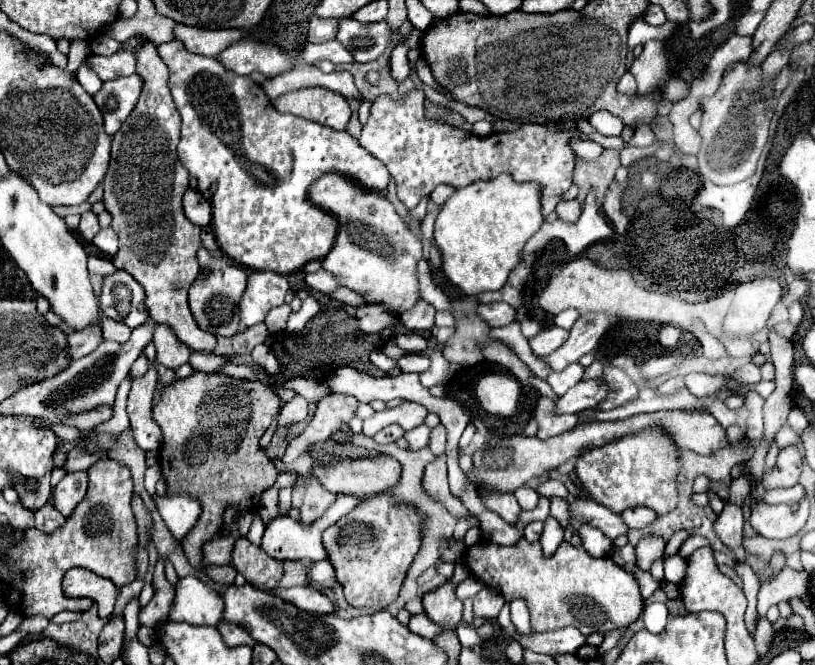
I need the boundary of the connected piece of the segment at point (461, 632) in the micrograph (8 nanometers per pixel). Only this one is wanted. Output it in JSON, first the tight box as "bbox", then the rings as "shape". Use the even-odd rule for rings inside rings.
{"bbox":[455,623,481,647],"shape":[[[457,623],[455,635],[457,635],[457,639],[461,641],[461,645],[465,645],[465,647],[481,645],[481,639],[479,639],[479,635],[475,633],[475,629],[473,629],[473,627],[465,627],[463,623]]]}

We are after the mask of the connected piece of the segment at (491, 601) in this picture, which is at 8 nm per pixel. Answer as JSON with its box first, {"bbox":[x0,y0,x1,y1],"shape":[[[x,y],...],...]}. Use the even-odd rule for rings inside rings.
{"bbox":[473,589,505,617],"shape":[[[483,589],[473,597],[473,617],[497,617],[505,599],[495,589]]]}

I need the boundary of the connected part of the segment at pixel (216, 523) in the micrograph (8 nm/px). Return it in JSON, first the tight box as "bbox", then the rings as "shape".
{"bbox":[153,373,279,583],"shape":[[[193,373],[187,379],[177,379],[165,387],[159,405],[153,411],[155,423],[163,431],[163,445],[159,449],[159,465],[163,471],[163,479],[167,481],[169,495],[191,493],[203,503],[203,513],[191,533],[183,539],[183,551],[187,561],[195,569],[203,569],[213,581],[219,583],[233,583],[235,569],[225,567],[203,567],[201,547],[209,541],[221,527],[223,513],[229,505],[239,509],[251,509],[253,513],[259,509],[259,497],[265,489],[269,489],[277,479],[275,463],[267,457],[265,449],[259,449],[259,439],[271,425],[273,417],[279,413],[279,397],[259,381],[245,381],[245,379],[231,379],[225,375],[215,373]]]}

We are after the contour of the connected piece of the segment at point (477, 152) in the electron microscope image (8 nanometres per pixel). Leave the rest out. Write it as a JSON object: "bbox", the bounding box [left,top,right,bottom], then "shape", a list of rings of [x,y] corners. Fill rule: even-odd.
{"bbox":[359,91,579,219],"shape":[[[411,91],[403,101],[393,101],[389,97],[379,97],[371,105],[371,115],[367,125],[363,127],[359,135],[359,143],[363,149],[367,149],[373,157],[385,163],[389,173],[393,175],[397,183],[397,195],[407,205],[407,209],[413,209],[423,195],[429,195],[437,185],[451,185],[451,187],[465,187],[475,181],[491,181],[501,173],[509,173],[515,181],[535,181],[543,187],[541,191],[541,211],[543,219],[555,211],[557,201],[561,201],[561,195],[571,187],[573,183],[573,167],[575,167],[575,153],[569,147],[571,139],[577,139],[579,133],[573,131],[551,131],[543,125],[523,125],[517,131],[509,133],[493,133],[489,137],[481,137],[475,141],[473,133],[467,133],[463,129],[455,129],[451,125],[445,125],[441,121],[431,121],[423,115],[423,93]]]}

